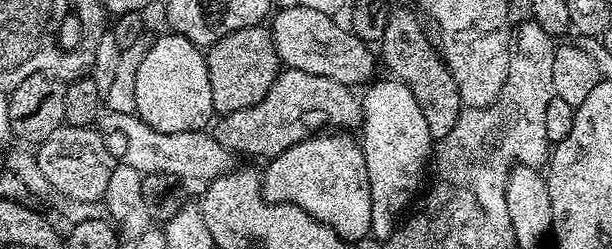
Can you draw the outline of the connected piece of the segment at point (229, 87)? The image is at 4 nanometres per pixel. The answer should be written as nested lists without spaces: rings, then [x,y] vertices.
[[[261,25],[244,27],[220,39],[208,48],[205,65],[207,81],[211,85],[211,105],[221,117],[263,101],[263,97],[267,97],[267,89],[271,89],[283,67],[272,34]]]

